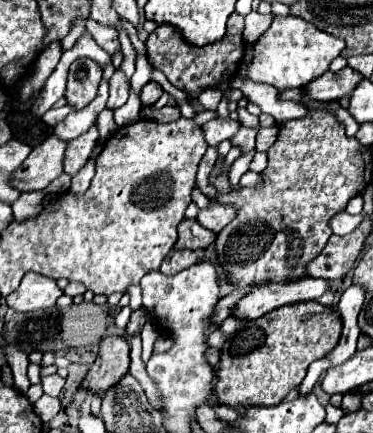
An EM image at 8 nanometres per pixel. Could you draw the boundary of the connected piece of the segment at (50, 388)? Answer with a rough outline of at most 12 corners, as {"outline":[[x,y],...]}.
{"outline":[[59,374],[43,376],[41,386],[49,396],[59,396],[65,380]]}

